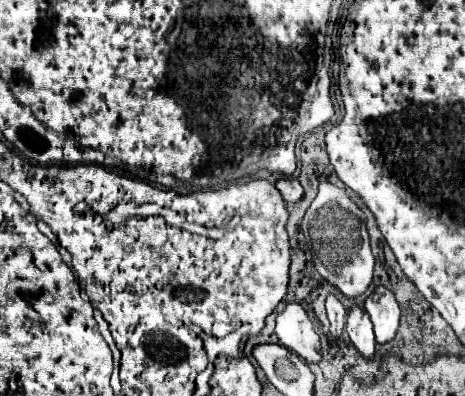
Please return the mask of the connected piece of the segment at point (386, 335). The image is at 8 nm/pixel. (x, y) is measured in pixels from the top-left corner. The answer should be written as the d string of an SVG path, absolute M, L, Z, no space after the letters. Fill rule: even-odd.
M376 286L376 290L366 298L364 308L374 324L376 342L380 342L380 344L390 342L396 334L400 314L402 314L400 304L396 302L394 294L384 286Z

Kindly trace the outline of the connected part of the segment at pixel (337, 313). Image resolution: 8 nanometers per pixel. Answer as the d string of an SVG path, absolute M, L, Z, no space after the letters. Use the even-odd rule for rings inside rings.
M330 294L326 298L326 312L328 312L328 320L330 320L330 332L332 336L342 336L344 332L344 322L346 322L346 308L344 304L338 300L336 294Z

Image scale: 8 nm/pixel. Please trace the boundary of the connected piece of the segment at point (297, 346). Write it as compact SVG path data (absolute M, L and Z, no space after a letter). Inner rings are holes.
M298 302L286 304L286 308L276 316L276 336L286 348L304 360L320 362L320 336L316 334L306 310Z

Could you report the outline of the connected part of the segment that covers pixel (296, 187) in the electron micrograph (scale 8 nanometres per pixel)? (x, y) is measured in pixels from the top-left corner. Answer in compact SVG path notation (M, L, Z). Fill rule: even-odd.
M280 178L276 182L276 188L280 190L280 194L284 196L286 202L298 202L304 196L304 188L300 186L300 182L296 178Z

